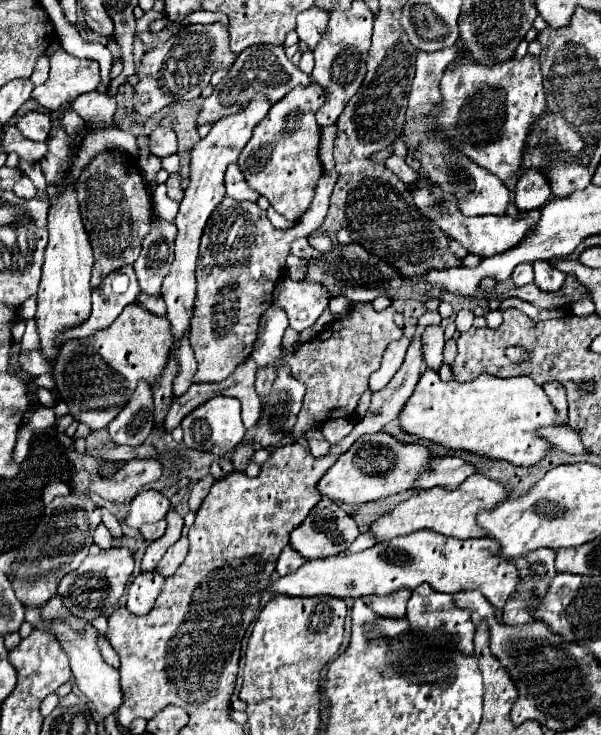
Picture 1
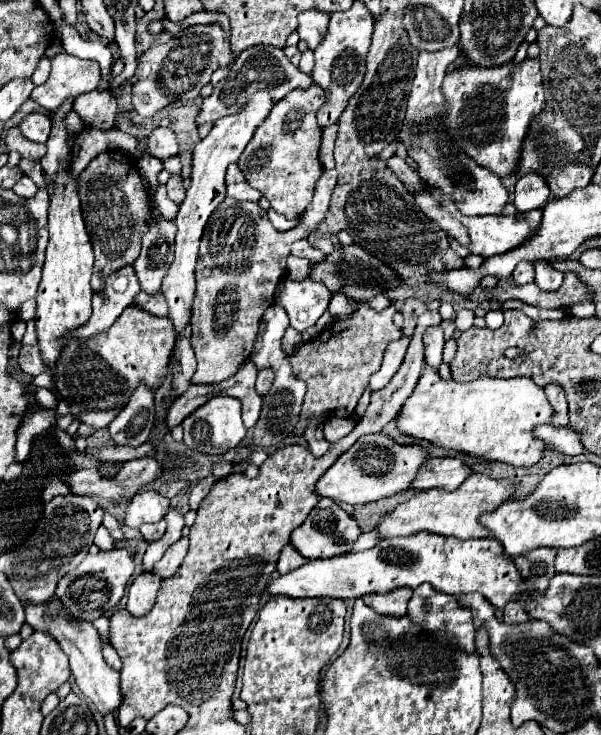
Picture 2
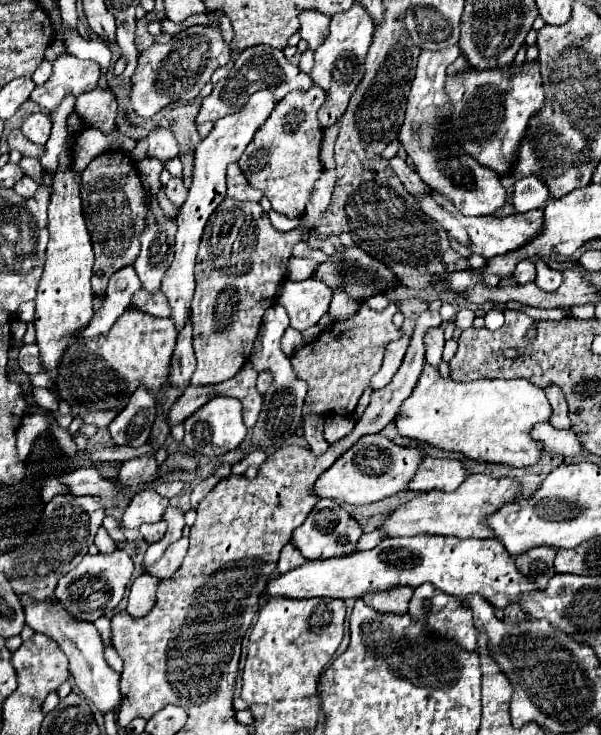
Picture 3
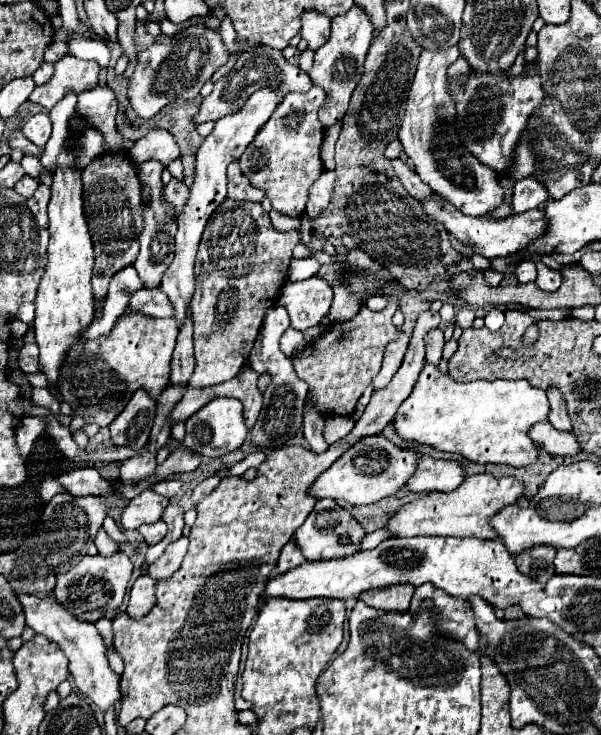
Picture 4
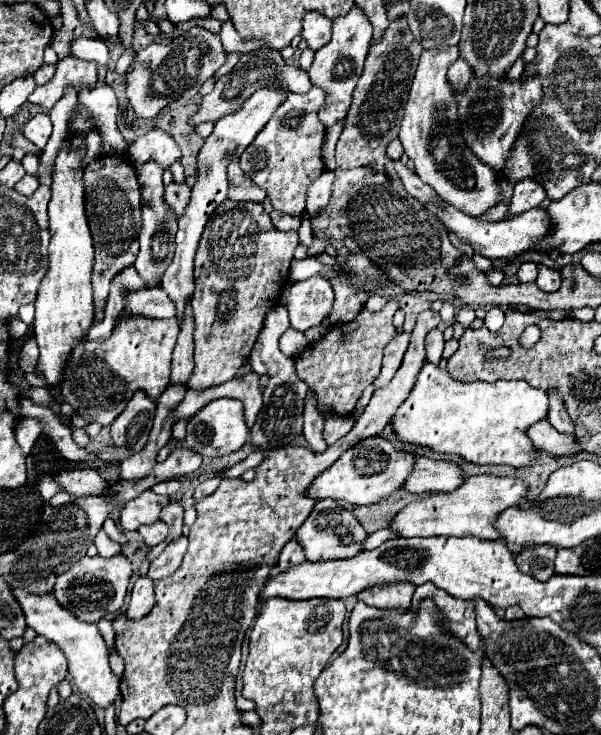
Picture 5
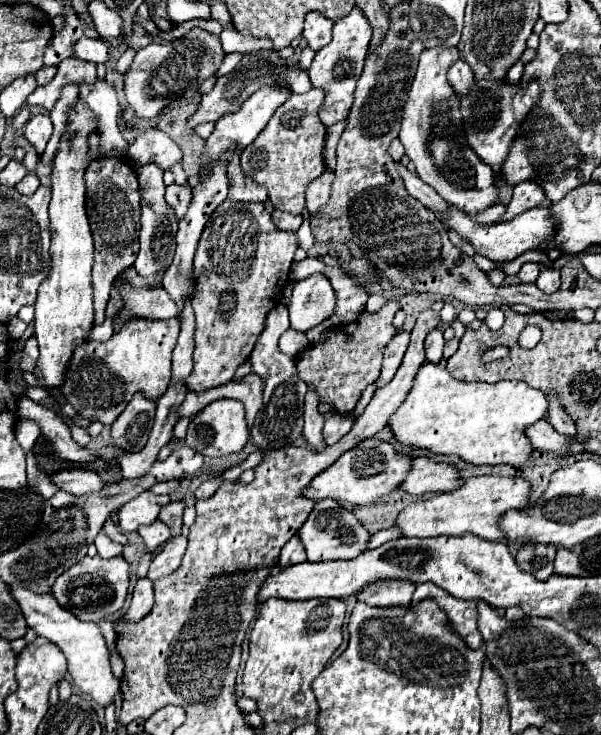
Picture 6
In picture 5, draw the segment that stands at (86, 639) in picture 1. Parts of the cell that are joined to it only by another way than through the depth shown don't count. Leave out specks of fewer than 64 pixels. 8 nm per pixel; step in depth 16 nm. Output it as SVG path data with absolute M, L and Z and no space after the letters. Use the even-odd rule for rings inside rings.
M14 590L16 600L20 602L24 616L26 616L26 624L36 630L38 634L46 636L48 640L52 640L54 644L58 644L58 648L66 654L68 658L68 672L74 678L74 684L78 686L78 690L86 696L92 698L92 702L96 706L100 706L102 710L106 710L108 706L116 704L120 690L120 678L110 670L108 664L108 648L96 628L96 624L92 622L80 622L76 616L72 616L66 608L60 608L60 604L56 602L56 598L52 594L48 596L36 596L24 590Z

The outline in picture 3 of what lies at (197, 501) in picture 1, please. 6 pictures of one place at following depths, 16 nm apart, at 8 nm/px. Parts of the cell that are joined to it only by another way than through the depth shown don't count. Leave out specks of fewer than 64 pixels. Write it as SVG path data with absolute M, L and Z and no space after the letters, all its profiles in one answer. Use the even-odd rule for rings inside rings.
M208 476L206 480L202 480L198 486L194 486L194 490L192 490L192 494L190 494L190 506L192 508L196 508L198 504L200 504L200 500L210 492L210 488L212 486L216 486L216 478L214 476Z

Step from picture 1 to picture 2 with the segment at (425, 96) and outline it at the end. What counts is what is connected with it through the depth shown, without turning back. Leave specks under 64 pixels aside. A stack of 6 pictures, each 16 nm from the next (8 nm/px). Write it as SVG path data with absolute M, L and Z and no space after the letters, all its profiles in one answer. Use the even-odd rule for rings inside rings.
M458 46L444 48L438 52L420 52L416 62L416 76L408 96L406 122L410 120L430 120L434 118L444 104L440 92L440 78L444 78L446 68L458 58Z

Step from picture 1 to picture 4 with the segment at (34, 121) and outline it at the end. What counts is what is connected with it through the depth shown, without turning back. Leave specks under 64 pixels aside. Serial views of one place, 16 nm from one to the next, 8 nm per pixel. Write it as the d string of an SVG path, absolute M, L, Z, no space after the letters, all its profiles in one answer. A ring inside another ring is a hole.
M34 114L34 116L28 116L24 122L22 122L22 128L24 136L34 142L36 146L44 146L48 136L50 136L50 130L52 130L52 122L48 118L48 114Z

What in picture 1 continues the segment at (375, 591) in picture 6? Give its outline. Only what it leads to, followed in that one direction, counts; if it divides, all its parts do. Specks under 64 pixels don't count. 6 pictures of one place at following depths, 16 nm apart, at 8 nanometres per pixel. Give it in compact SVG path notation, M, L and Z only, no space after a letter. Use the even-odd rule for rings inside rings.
M400 590L400 592L394 592L390 596L366 596L364 602L378 616L398 620L398 618L404 618L404 614L406 614L406 602L408 602L410 594L412 594L410 590Z

